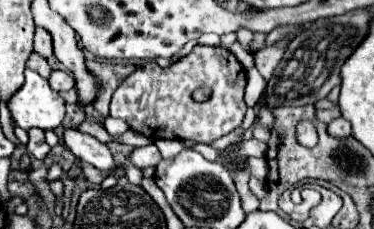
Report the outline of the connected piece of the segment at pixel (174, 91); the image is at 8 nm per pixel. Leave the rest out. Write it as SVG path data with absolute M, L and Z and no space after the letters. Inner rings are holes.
M196 45L190 55L166 69L154 61L138 65L136 71L114 91L110 117L124 119L130 129L150 139L192 139L198 143L210 143L240 127L246 115L244 87L244 67L228 49ZM198 87L210 87L214 91L212 99L196 103L192 91Z

